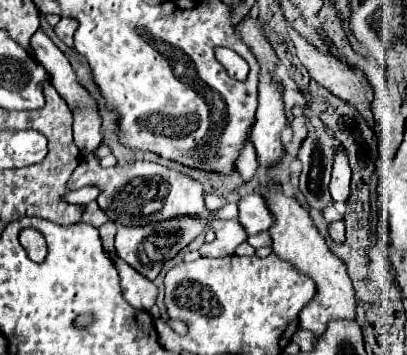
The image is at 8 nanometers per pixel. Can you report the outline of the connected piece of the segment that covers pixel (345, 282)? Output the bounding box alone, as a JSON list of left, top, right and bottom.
[267,186,357,338]

